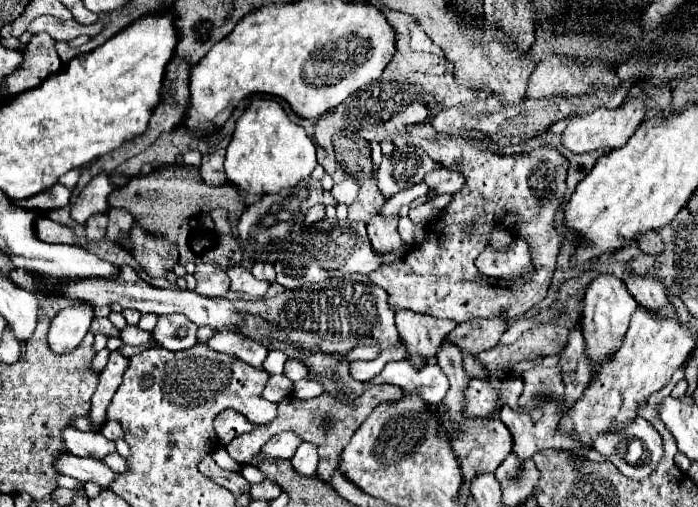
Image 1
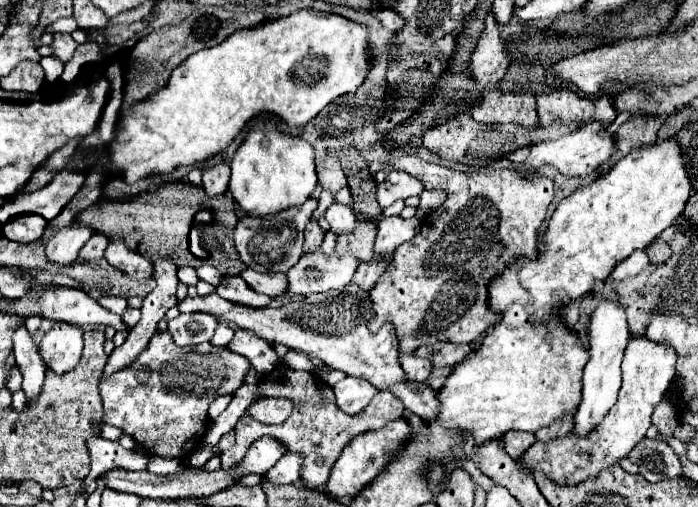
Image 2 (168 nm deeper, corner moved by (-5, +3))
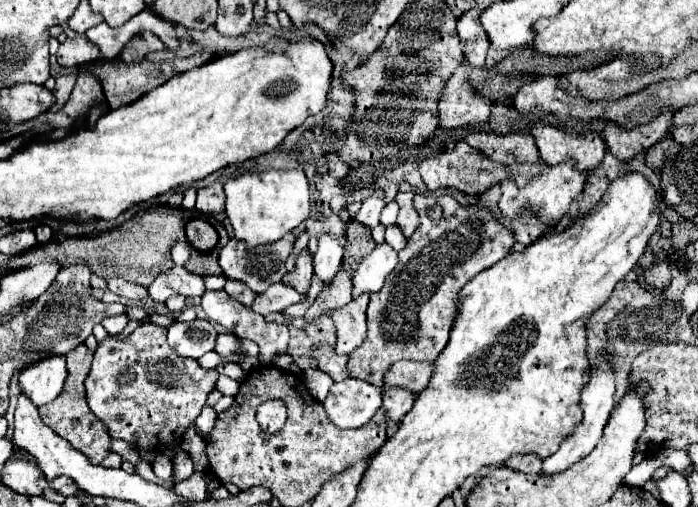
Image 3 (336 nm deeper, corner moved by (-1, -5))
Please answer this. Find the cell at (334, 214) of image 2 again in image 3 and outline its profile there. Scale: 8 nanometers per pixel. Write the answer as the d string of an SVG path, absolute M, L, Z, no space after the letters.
M320 234L318 250L314 254L314 274L324 282L330 284L334 274L338 272L344 256L344 246L340 244L338 236L334 234Z

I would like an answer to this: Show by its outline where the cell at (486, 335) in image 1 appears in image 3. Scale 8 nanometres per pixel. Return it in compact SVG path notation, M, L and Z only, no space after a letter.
M400 360L394 362L392 368L388 370L384 382L384 388L392 388L392 386L402 386L402 388L410 388L414 394L422 392L428 386L428 380L432 378L434 372L434 364L432 362L412 362L412 360Z

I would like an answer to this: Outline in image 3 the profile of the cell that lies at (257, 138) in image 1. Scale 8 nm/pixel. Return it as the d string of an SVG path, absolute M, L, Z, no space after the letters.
M304 170L242 172L224 184L224 192L226 214L234 228L234 236L246 240L248 248L280 240L310 214L310 188Z

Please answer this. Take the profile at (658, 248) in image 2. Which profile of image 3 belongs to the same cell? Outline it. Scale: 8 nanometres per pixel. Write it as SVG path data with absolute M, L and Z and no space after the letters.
M654 262L648 268L644 268L644 280L652 288L666 288L670 284L672 274L668 274L672 268L668 262Z

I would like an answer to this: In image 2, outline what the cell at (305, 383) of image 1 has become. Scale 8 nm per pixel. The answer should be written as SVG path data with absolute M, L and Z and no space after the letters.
M350 376L340 380L332 390L336 394L336 406L350 416L360 414L378 391L368 380Z

